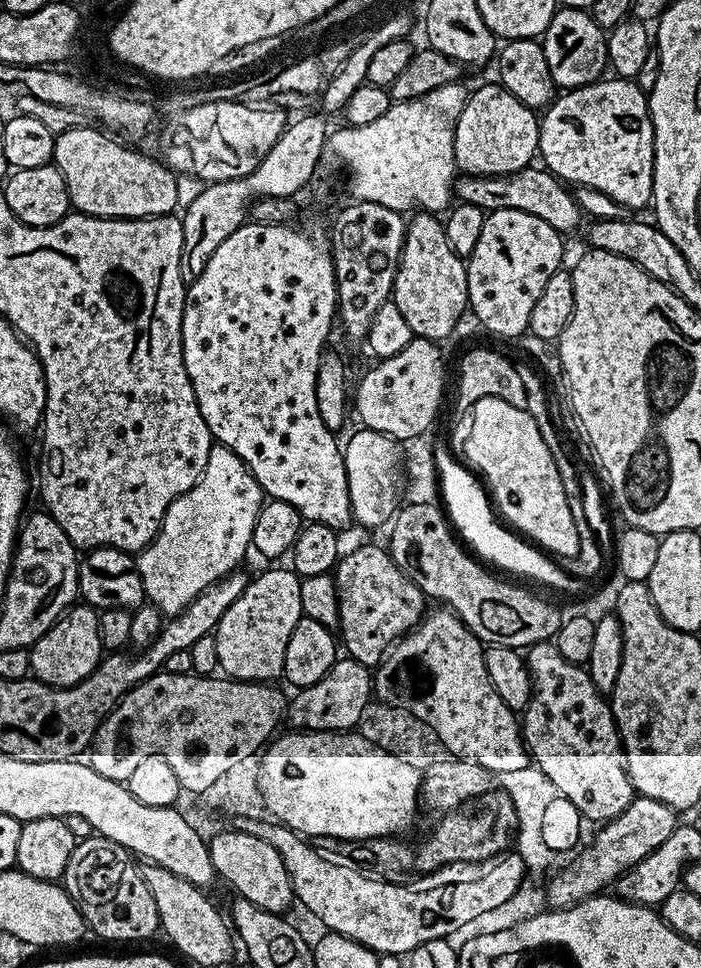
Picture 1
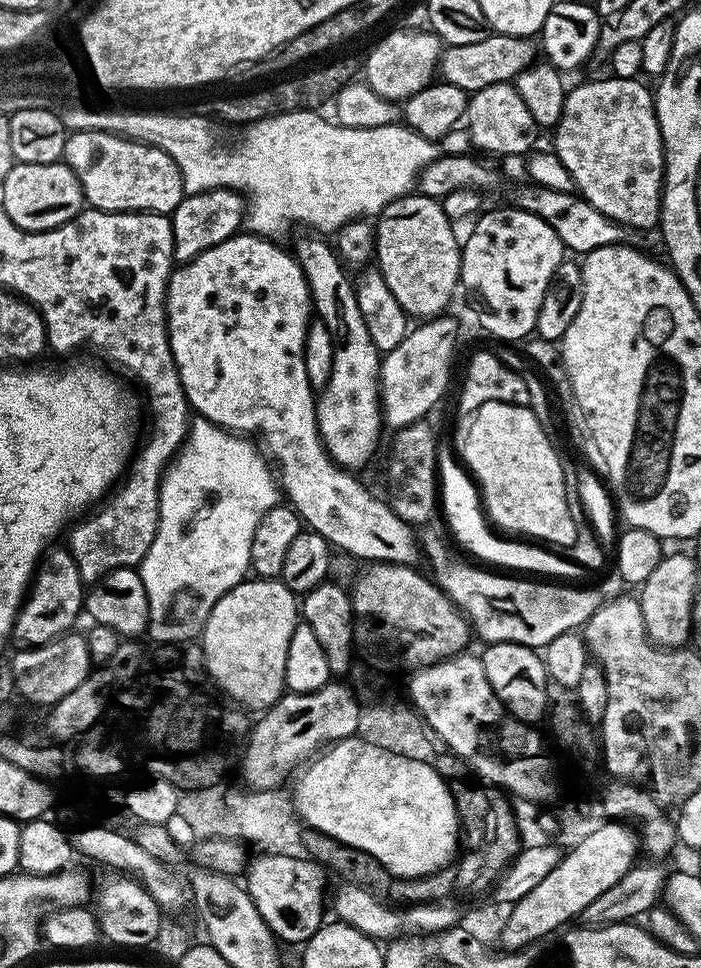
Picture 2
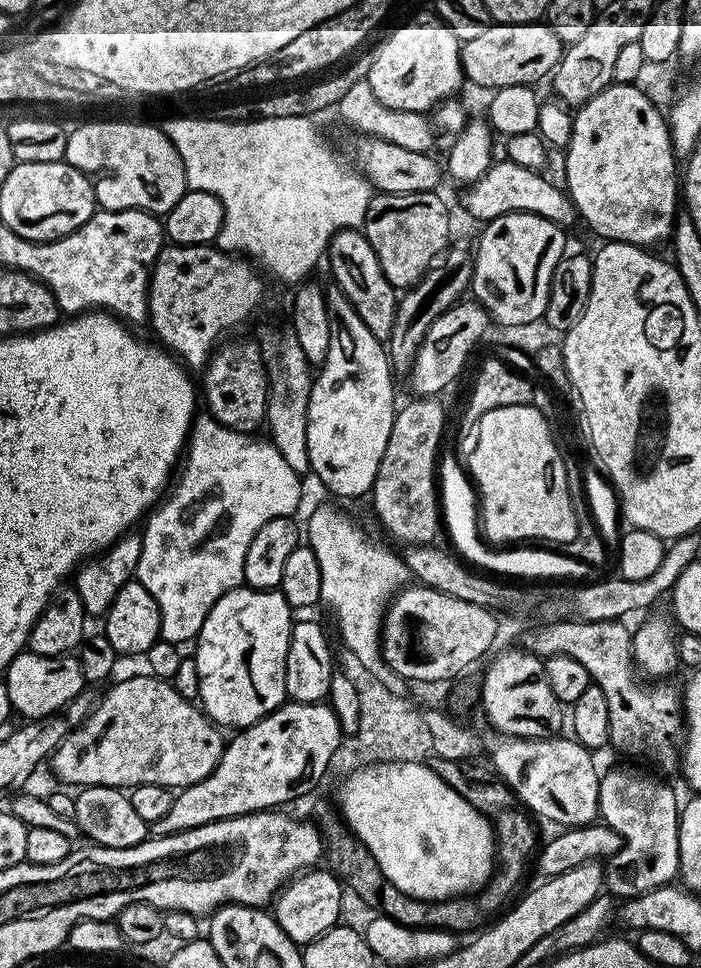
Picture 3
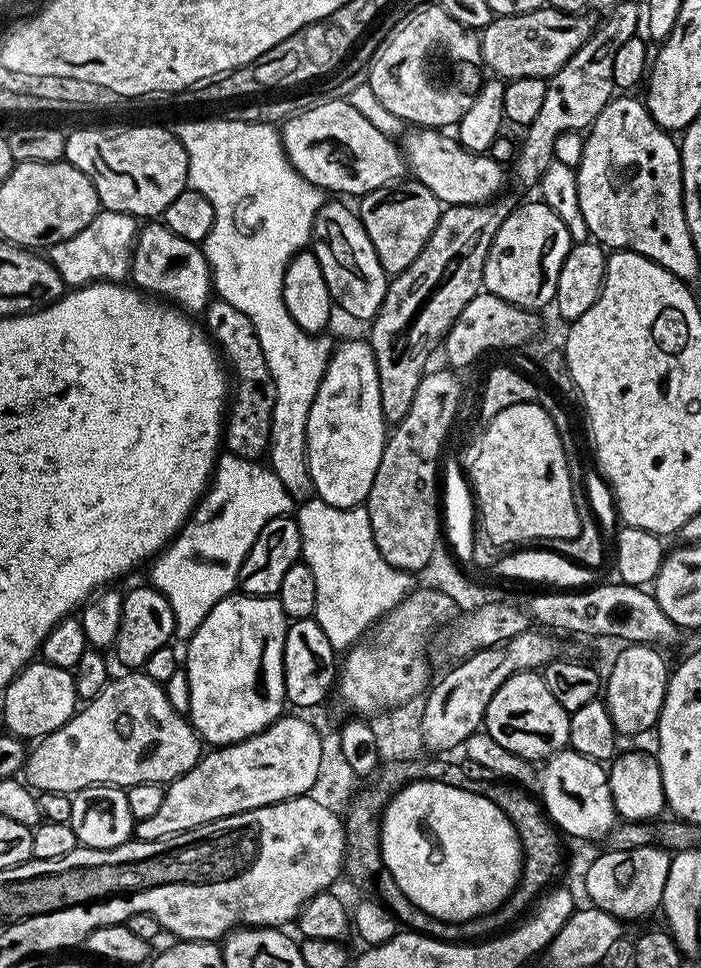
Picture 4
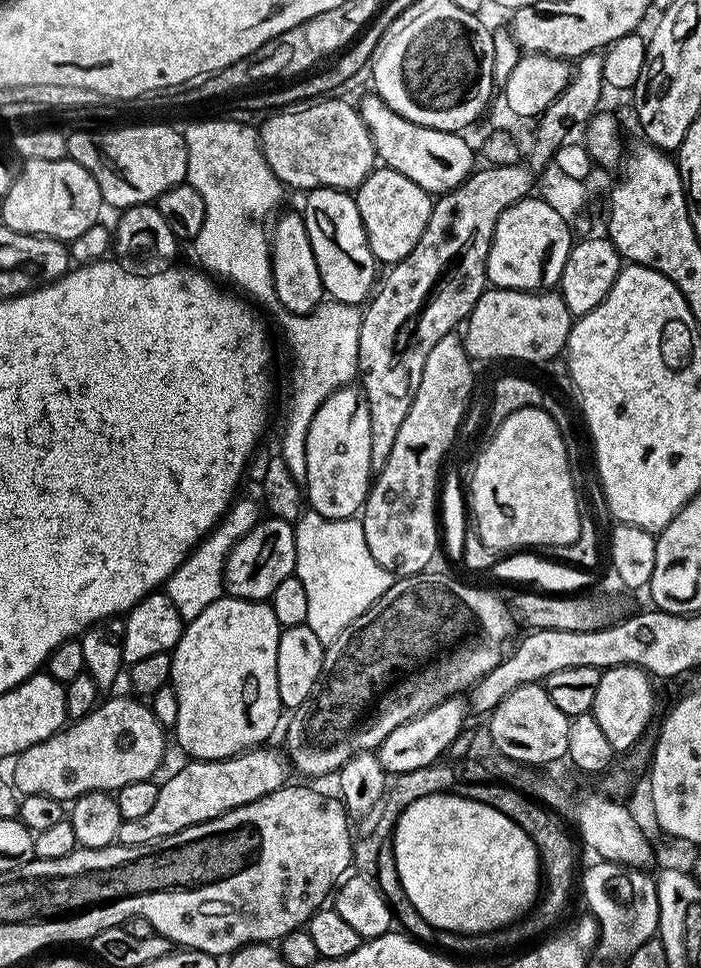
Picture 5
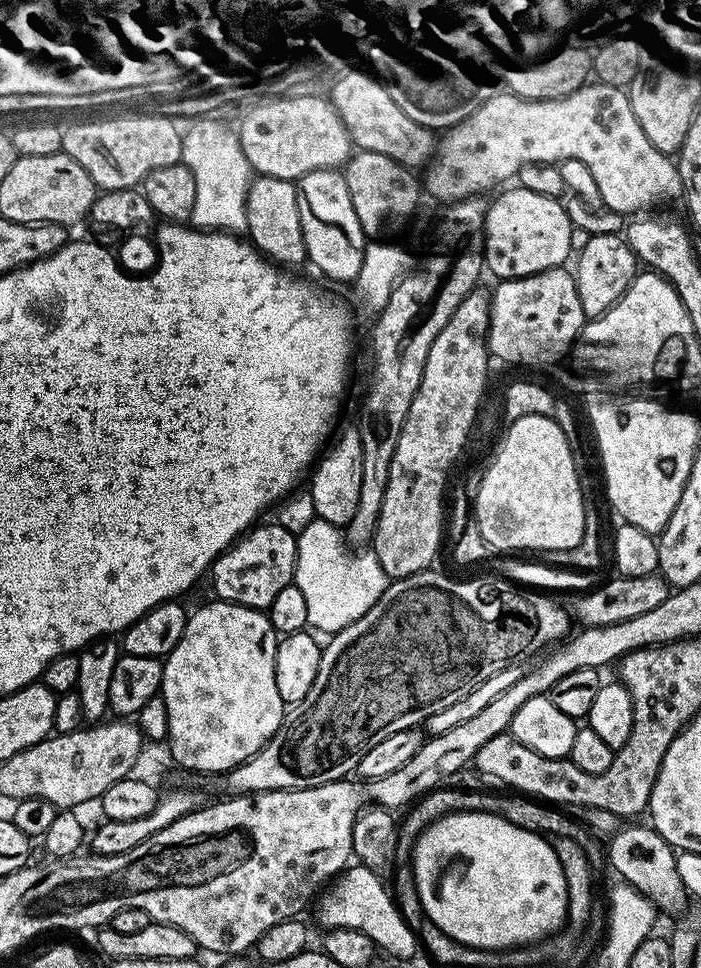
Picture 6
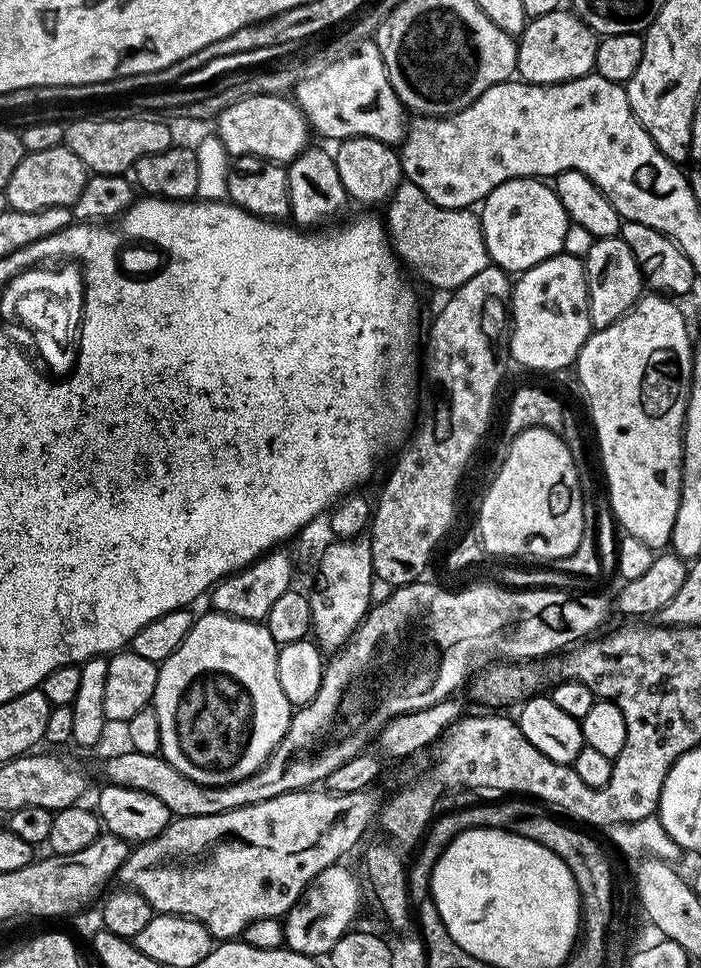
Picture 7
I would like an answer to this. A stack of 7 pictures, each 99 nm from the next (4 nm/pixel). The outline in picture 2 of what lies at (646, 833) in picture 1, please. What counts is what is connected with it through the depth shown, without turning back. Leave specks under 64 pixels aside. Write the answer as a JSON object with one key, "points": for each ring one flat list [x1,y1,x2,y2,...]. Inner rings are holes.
{"points":[[609,822,581,843,567,849,561,855,558,866,546,874,545,880,539,886,534,886,526,898,511,905,512,913,504,932,499,936,499,943,504,943,507,951,518,952,527,944,551,937,557,930,575,921,572,919,583,914,586,906,590,906,598,894,610,890,610,886,614,886,614,882,618,882,618,878,622,878,622,874,629,872,637,863,638,836,630,829,627,823]]}

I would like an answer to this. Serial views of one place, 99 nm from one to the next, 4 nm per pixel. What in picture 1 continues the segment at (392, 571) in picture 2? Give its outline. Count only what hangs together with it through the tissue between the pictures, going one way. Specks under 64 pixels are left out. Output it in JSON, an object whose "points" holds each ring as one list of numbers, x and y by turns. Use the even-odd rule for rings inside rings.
{"points":[[364,544,353,552,345,551,341,555,335,569,334,577,337,588,338,614,340,621,338,625,338,636,351,659,364,664,372,670,379,665,389,651,391,645,395,644,401,636,407,636,426,615,426,597,418,585,412,581,408,573,398,570,398,566,392,561,387,547,376,544]]}

